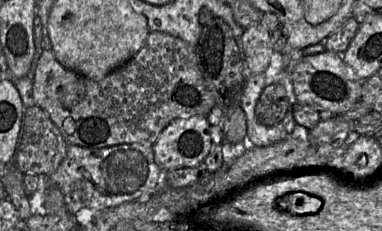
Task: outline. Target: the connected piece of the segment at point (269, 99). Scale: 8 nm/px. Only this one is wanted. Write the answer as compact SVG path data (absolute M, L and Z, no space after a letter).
M279 83L266 85L255 106L255 116L259 123L272 126L281 122L289 108L284 87Z

